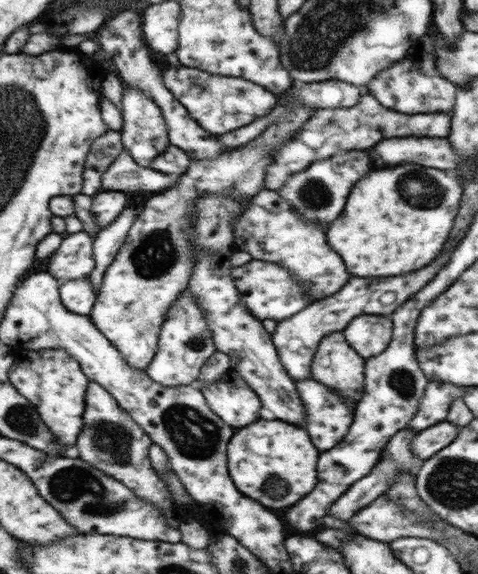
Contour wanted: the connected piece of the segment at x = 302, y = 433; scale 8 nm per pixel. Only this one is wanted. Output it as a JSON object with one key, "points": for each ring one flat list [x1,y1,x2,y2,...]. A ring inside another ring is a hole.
{"points":[[255,421,239,429,229,441,229,475,239,491,265,507,281,509,297,503,317,485,317,459,319,451,311,443,305,429,281,421],[267,485,271,489,267,489],[277,485,277,495,271,497]]}

